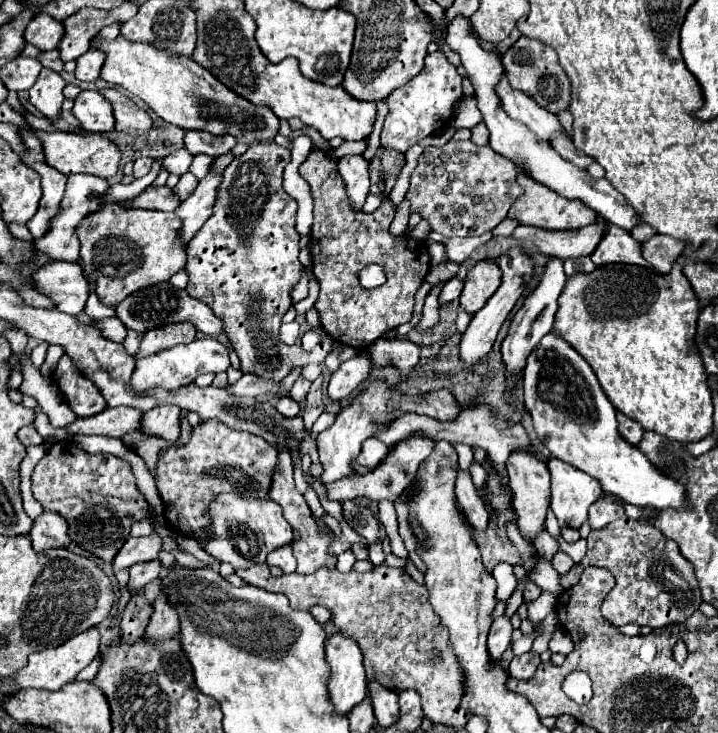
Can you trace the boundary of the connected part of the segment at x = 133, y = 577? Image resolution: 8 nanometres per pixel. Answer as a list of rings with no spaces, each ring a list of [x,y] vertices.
[[[151,560],[151,562],[141,562],[131,566],[129,570],[129,582],[127,582],[127,590],[129,592],[139,592],[145,584],[149,584],[151,580],[159,578],[161,574],[161,562],[159,560]]]

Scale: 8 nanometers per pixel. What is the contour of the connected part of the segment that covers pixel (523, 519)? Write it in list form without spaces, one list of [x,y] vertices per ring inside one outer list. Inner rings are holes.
[[[513,452],[511,458],[507,460],[507,472],[511,480],[511,504],[517,514],[517,528],[519,534],[527,540],[533,542],[543,530],[545,530],[545,518],[551,506],[551,474],[549,468],[537,460],[535,456],[527,452]]]

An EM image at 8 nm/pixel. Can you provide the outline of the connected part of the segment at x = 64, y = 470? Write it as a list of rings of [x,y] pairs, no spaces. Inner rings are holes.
[[[55,442],[55,446],[51,446],[35,466],[31,476],[31,490],[35,500],[41,502],[45,510],[55,510],[67,520],[69,538],[103,562],[113,560],[117,550],[129,538],[133,522],[149,520],[153,530],[159,530],[159,536],[163,538],[163,550],[171,552],[181,566],[205,566],[193,554],[179,548],[167,526],[159,526],[157,518],[149,516],[149,504],[137,490],[131,466],[123,458],[115,458],[111,454],[87,454],[75,442]]]

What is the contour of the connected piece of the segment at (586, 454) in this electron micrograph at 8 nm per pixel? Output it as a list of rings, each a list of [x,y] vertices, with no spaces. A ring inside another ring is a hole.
[[[549,332],[547,336],[543,336],[539,346],[527,358],[527,366],[523,372],[523,398],[525,398],[525,408],[529,410],[529,414],[533,418],[535,432],[541,438],[541,442],[549,448],[551,456],[597,478],[601,482],[603,492],[617,494],[629,504],[651,506],[655,510],[681,508],[687,504],[685,488],[679,482],[675,482],[673,478],[667,478],[659,470],[655,470],[655,466],[639,452],[637,446],[629,444],[623,436],[619,436],[617,420],[615,420],[615,406],[609,402],[607,394],[601,390],[595,372],[583,360],[583,356],[577,354],[555,332]]]

